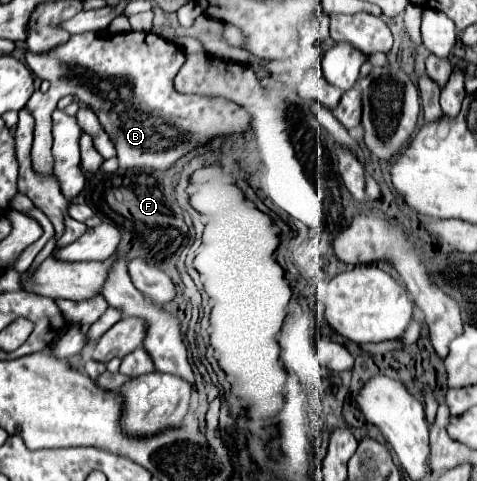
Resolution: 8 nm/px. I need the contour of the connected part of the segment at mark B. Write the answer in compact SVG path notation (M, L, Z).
M96 33L72 35L68 43L50 51L50 55L26 53L26 65L38 77L50 77L50 89L45 93L34 91L24 109L34 117L34 143L32 143L32 163L40 175L52 175L52 111L64 95L76 95L80 103L90 105L98 115L104 131L110 135L122 169L148 167L158 171L168 171L180 157L194 151L198 145L206 145L214 137L238 135L250 131L252 115L226 99L206 99L202 95L182 95L174 89L174 75L186 61L184 51L154 33L114 33L114 37L96 37Z

